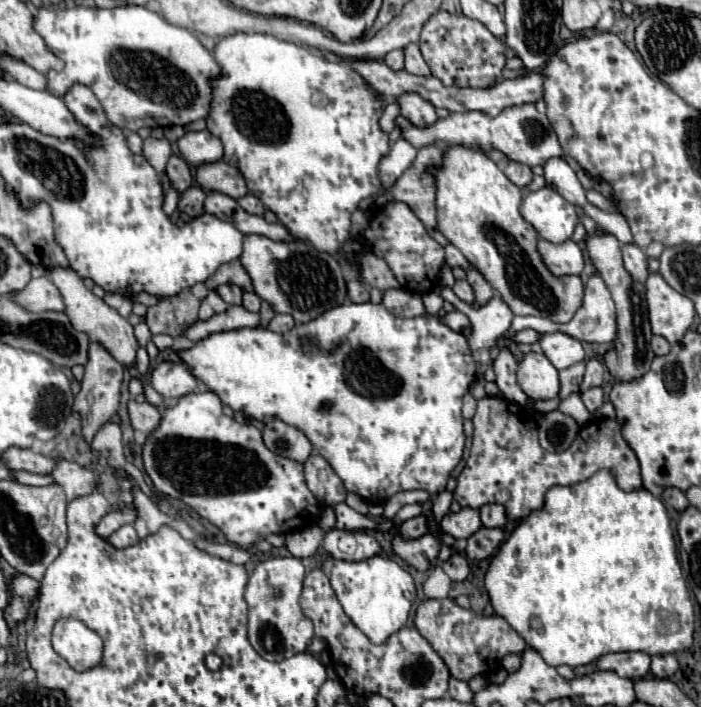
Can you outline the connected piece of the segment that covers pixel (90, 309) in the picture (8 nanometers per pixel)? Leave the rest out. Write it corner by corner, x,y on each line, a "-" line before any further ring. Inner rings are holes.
63,267
49,269
49,279
53,281
53,285
63,295
65,313
71,319
73,327
77,327
77,331
87,333
91,341
97,341
99,345
103,345
121,365
133,365
135,363
135,351
137,351
139,343
133,335
131,323
125,317
121,317
113,307
109,307
103,299
93,295
93,291
85,287
83,279
71,267
67,267
67,269
63,269

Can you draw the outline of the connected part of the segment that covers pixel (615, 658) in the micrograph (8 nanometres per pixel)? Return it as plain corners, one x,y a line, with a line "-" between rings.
629,651
629,653
609,653
603,655
601,659
597,659
597,669
609,669
615,671
619,677
627,677
627,679
641,679
649,673
649,665
651,665
651,657
647,653
637,653
637,651

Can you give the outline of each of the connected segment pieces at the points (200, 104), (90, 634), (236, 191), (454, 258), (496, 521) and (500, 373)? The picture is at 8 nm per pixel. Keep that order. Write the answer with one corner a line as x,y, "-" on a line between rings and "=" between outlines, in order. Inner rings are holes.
43,5
37,9
33,27
43,37
45,47
65,63
63,71
47,71
47,91
51,95
61,97
73,83
83,83
97,95
107,119
113,125
129,131
139,131
141,127
153,129
167,125
185,125
209,115
209,81
219,75
219,65
191,31
167,23
159,13
149,11
147,7
99,9
79,5
71,9
59,9
=
65,617
55,623
53,649
77,671
99,665
103,657
103,643
99,635
73,617
=
225,161
205,163
205,165
197,167
195,179
197,179
199,187
207,193
209,191
219,191
219,193
225,193
233,199
239,199
239,197
249,193
243,175
235,167
227,165
=
447,245
445,247
445,261
447,261
447,265
451,265
451,267
463,267
463,269
469,269
471,265
469,265
469,261
463,257
463,253
457,249
457,247
453,247
453,245
=
497,503
483,505
479,509
479,513
481,513
483,527
503,527
505,521
507,521
505,519
505,507
503,505
497,505
=
505,347
497,353
495,361
493,361
493,371
495,371
495,383
501,391
501,395
517,405
525,405
527,395
519,389
517,381
515,381
515,369
517,369
517,361
513,357
513,353

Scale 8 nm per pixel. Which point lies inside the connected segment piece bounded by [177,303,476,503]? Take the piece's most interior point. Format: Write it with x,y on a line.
383,407

